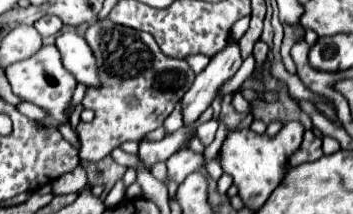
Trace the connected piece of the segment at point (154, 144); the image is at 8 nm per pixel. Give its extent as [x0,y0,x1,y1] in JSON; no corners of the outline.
[139,107,214,167]

